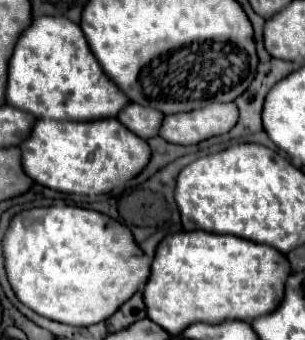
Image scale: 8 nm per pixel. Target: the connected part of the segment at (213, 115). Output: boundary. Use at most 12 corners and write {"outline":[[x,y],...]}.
{"outline":[[236,103],[166,115],[160,137],[196,145],[238,123]]}

